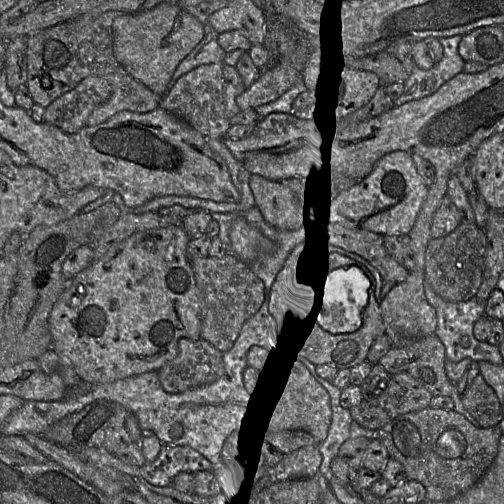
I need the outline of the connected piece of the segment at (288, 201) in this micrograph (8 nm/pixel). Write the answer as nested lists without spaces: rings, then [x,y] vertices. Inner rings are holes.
[[[251,174],[249,187],[255,206],[269,225],[287,231],[304,226],[304,217],[297,200],[285,183]]]

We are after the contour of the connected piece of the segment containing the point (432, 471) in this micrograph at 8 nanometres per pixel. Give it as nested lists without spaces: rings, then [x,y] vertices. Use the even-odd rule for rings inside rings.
[[[432,407],[400,415],[383,428],[376,430],[376,437],[388,450],[390,458],[403,465],[407,480],[418,481],[425,487],[426,500],[430,502],[451,500],[471,488],[494,461],[501,436],[499,426],[478,427],[454,409]]]

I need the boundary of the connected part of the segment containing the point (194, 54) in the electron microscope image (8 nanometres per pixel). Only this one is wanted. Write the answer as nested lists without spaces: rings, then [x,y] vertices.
[[[206,21],[204,24],[204,36],[201,42],[180,62],[170,82],[168,90],[184,74],[198,66],[223,61],[225,51],[218,43],[218,35],[213,27]]]

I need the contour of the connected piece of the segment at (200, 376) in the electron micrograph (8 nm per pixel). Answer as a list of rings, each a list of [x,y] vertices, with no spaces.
[[[179,339],[175,358],[157,371],[162,388],[174,394],[217,381],[225,372],[222,354],[203,339]]]

